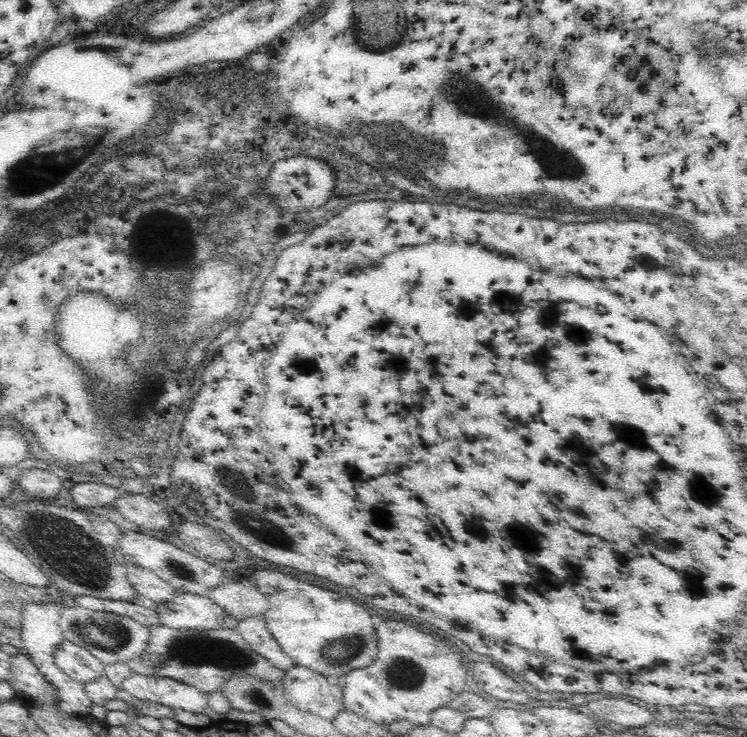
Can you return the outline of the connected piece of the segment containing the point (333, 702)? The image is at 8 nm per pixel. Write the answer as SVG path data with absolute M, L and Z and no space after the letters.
M295 667L286 671L280 687L290 704L316 717L332 721L344 708L342 691L335 681L308 668Z

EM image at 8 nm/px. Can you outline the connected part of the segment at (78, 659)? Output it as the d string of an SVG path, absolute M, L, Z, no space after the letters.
M62 639L53 642L53 661L68 677L86 684L105 675L105 666L84 647Z

